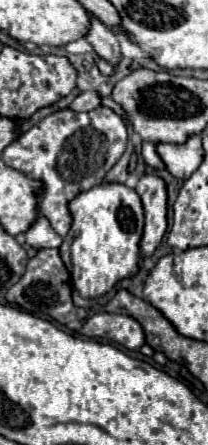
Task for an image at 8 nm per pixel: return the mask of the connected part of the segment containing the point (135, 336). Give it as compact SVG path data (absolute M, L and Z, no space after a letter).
M94 313L84 321L78 333L92 339L110 339L126 349L140 349L144 345L144 333L138 321L116 313Z

